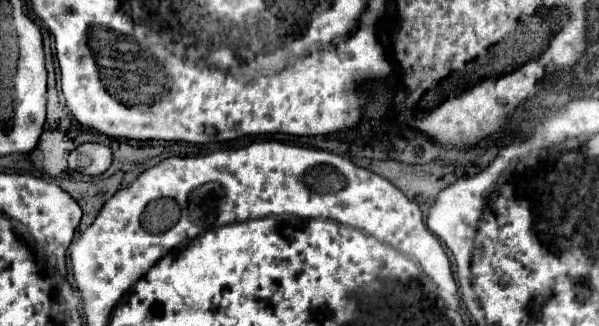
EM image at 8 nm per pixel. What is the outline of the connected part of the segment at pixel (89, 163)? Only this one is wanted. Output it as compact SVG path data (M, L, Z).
M82 144L68 154L68 166L74 172L82 174L102 174L112 162L112 152L102 144Z

